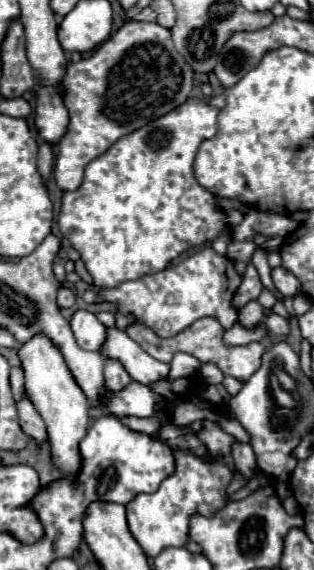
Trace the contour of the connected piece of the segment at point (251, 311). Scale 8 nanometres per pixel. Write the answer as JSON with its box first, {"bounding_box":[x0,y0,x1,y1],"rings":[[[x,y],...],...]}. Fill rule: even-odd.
{"bounding_box":[239,301,263,329],"rings":[[[249,301],[241,311],[239,311],[239,321],[243,329],[251,329],[259,321],[263,321],[263,307],[257,301]]]}

